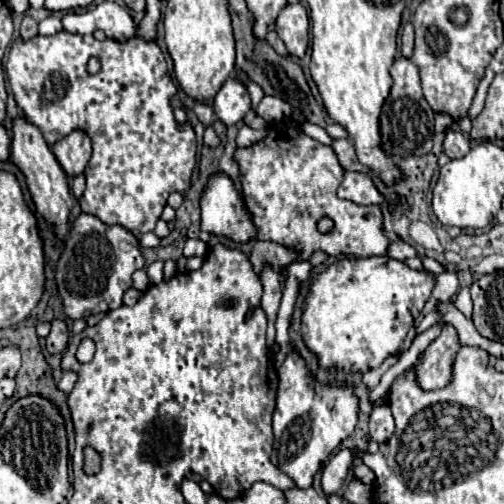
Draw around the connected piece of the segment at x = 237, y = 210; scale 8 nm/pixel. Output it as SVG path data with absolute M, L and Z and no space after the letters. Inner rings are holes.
M228 176L210 178L202 196L202 230L228 236L234 242L248 242L256 236L256 226L240 194Z

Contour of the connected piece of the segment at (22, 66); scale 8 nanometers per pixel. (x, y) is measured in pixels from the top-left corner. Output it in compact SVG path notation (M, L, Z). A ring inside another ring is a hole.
M58 32L54 36L34 36L32 40L24 42L24 40L14 40L12 48L10 48L10 54L8 54L8 64L6 64L6 76L8 76L8 82L10 82L10 88L12 88L12 94L16 98L16 104L18 108L22 110L22 116L26 120L30 120L30 124L34 124L36 128L40 128L46 144L54 144L58 140L62 140L62 136L68 136L70 132L74 130L82 130L90 136L92 140L92 155L88 166L86 166L86 172L84 172L84 178L86 178L86 192L80 200L80 208L82 212L86 214L92 214L92 216L98 216L104 224L118 224L118 226L124 226L126 230L138 234L138 232L152 232L164 206L166 206L166 198L170 192L184 192L188 190L190 186L190 176L192 176L192 170L196 166L196 136L194 136L194 130L190 126L190 122L186 122L184 126L180 126L174 118L174 112L172 112L172 106L170 106L170 100L172 96L178 92L174 82L168 78L168 68L166 68L166 60L164 60L164 54L162 50L158 48L156 42L144 42L140 38L130 38L126 42L116 42L116 40L102 40L98 42L92 34L88 36L82 36L82 34L72 34L72 32ZM90 58L98 58L100 60L100 70L96 74L88 74L88 60Z

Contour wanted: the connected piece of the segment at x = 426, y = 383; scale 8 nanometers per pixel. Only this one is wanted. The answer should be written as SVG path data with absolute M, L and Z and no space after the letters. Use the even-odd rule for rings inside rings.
M444 324L440 336L432 340L430 346L422 352L420 364L414 370L418 386L424 390L438 390L450 384L454 356L458 354L458 348L460 342L456 328L452 324Z

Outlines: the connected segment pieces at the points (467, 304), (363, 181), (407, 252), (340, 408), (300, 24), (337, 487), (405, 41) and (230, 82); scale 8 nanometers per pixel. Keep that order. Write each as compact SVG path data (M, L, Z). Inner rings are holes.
M464 286L464 288L458 290L454 304L456 304L456 308L458 308L468 320L472 320L472 300L470 300L470 288L468 288L468 286Z
M346 172L342 184L338 186L338 196L352 200L354 204L380 204L384 198L376 190L374 182L362 172Z
M396 240L396 242L392 242L392 246L388 250L388 256L396 258L396 260L408 260L408 258L418 256L418 252L410 244L406 244L402 240Z
M290 352L286 362L278 368L278 396L276 412L272 416L274 452L272 464L290 476L296 488L310 488L314 474L322 462L348 438L358 420L358 400L350 386L322 386L306 370L306 364L296 352Z
M288 4L276 18L276 32L286 44L286 50L294 58L304 58L310 38L306 8L298 4Z
M342 448L338 454L334 454L324 470L322 470L322 490L326 496L336 494L344 488L346 480L348 480L348 470L352 464L352 452L348 448Z
M408 22L406 26L403 26L401 41L402 55L410 58L412 55L412 50L414 50L414 28L412 28L412 24L410 24L410 22Z
M228 78L214 98L214 112L226 126L232 126L240 122L248 110L250 110L248 88L238 78Z

